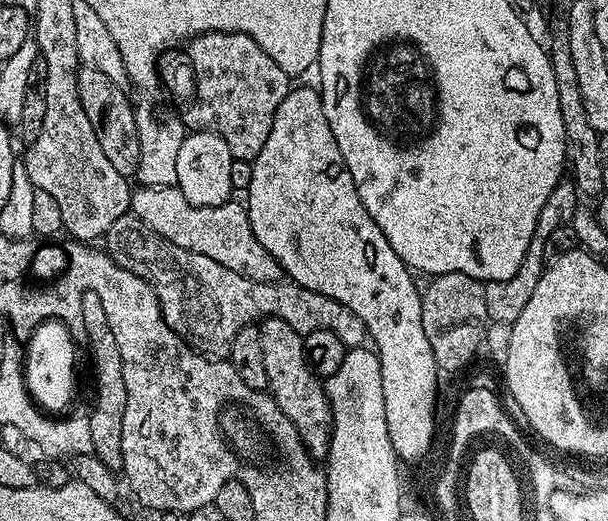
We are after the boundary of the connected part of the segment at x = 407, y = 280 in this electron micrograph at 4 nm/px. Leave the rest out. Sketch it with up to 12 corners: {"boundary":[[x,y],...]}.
{"boundary":[[321,94],[252,160],[252,233],[364,321],[392,449],[427,458],[420,287],[368,217]]}

